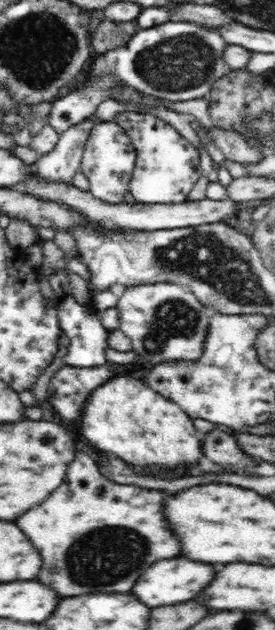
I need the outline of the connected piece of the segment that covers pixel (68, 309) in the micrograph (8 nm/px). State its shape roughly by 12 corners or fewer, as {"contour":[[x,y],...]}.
{"contour":[[58,302],[70,339],[65,365],[106,364],[112,347],[97,313]]}

